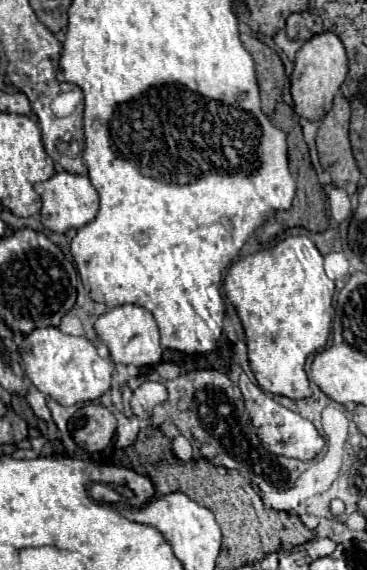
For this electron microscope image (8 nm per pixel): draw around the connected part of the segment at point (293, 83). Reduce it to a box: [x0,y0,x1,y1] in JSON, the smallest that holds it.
[290,32,348,122]

